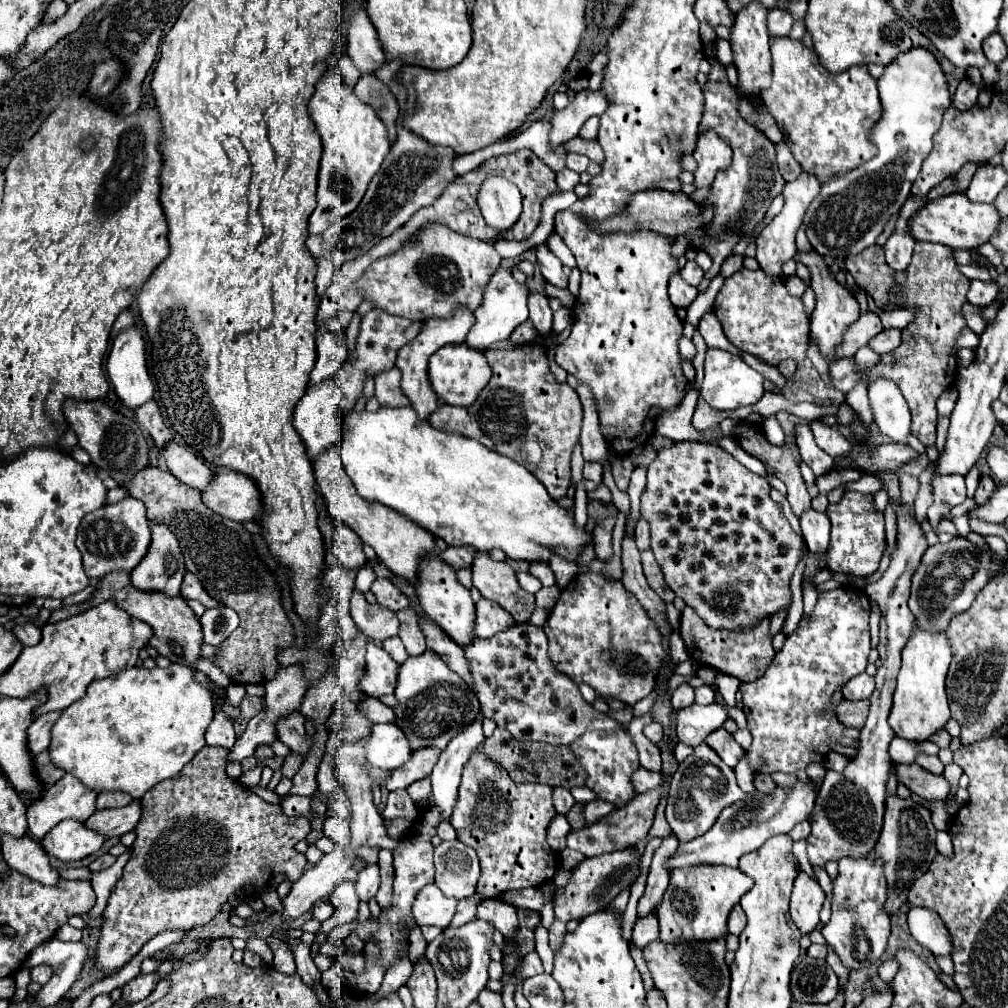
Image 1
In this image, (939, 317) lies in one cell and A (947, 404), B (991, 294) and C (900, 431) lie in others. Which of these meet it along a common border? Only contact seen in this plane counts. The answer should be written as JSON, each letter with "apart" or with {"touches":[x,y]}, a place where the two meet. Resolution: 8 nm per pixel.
{"A":{"touches":[939,397]},"B":{"touches":[967,292]},"C":{"touches":[901,395]}}

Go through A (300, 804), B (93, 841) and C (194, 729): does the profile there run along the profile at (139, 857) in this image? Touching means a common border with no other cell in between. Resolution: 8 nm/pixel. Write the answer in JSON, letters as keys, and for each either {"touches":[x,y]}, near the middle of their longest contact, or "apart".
{"A":{"touches":[288,815]},"B":"apart","C":{"touches":[176,773]}}

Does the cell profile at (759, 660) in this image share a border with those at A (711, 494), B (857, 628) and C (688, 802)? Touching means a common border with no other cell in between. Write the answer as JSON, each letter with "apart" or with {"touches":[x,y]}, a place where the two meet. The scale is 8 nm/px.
{"A":{"touches":[721,628]},"B":{"touches":[764,673]},"C":"apart"}

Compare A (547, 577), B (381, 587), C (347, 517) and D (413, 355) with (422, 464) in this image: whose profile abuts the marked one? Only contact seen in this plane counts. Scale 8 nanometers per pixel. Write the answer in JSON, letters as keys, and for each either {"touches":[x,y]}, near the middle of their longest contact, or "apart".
{"A":{"touches":[539,562]},"B":"apart","C":{"touches":[379,501]},"D":{"touches":[417,414]}}

